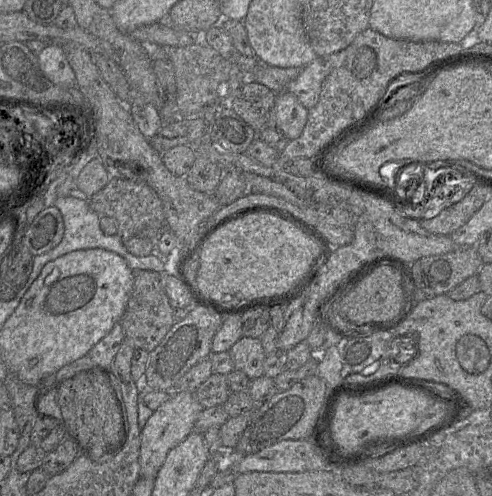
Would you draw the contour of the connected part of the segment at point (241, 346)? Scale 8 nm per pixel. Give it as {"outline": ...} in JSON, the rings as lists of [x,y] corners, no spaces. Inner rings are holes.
{"outline":[[[242,337],[228,351],[235,370],[245,373],[251,380],[264,376],[264,352],[260,339]]]}

